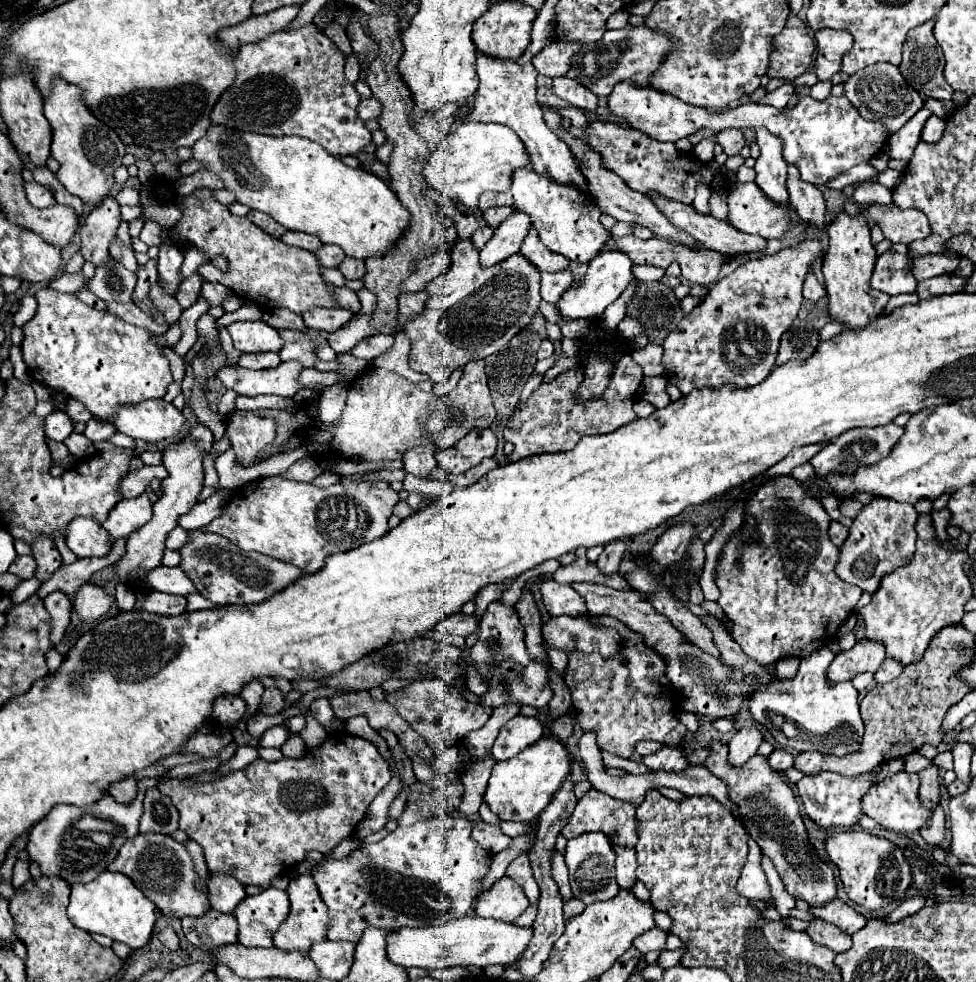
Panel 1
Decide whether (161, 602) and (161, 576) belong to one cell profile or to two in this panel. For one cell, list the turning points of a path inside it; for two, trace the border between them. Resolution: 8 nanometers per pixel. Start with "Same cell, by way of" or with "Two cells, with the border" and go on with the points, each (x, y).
Two cells, with the border (151, 590), (161, 591), (164, 593), (171, 593), (174, 595), (186, 596)

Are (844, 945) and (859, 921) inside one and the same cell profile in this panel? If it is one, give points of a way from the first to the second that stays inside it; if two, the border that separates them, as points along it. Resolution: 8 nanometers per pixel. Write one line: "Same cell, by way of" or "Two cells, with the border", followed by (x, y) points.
Two cells, with the border (813, 918), (823, 919), (825, 922), (833, 923), (834, 925), (837, 925), (842, 931), (845, 931), (846, 933), (849, 933), (852, 936)

